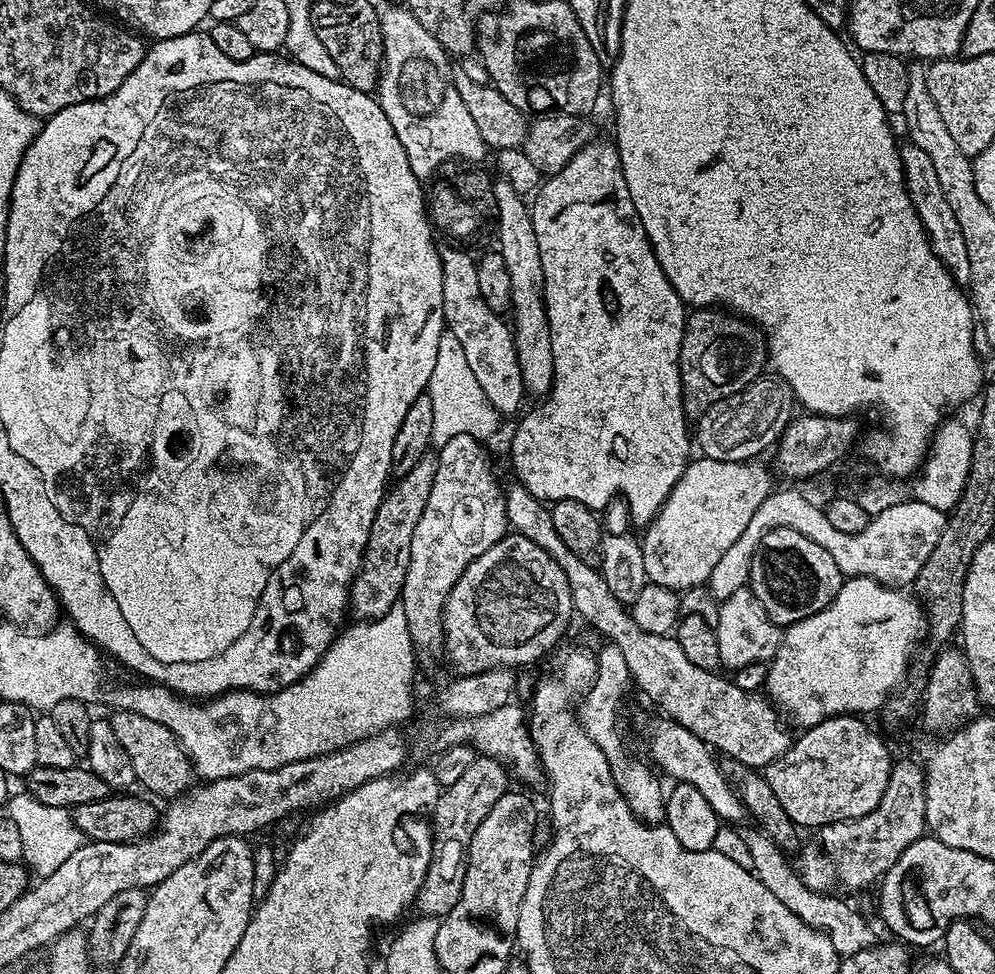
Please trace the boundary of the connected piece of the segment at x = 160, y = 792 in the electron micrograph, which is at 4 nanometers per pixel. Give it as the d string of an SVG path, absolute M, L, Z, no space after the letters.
M113 711L110 723L114 730L114 738L118 738L118 746L122 746L126 754L130 754L130 766L134 766L136 784L139 787L149 788L153 792L151 793L153 797L175 798L189 791L193 783L191 780L194 780L192 761L169 728L162 726L162 722L142 718L142 714L133 712Z

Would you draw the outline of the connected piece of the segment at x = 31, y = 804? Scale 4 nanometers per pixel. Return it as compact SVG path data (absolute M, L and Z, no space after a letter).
M20 790L20 793L9 795L6 805L6 814L18 826L18 834L22 838L23 863L37 877L43 878L54 874L74 850L78 850L86 842L85 836L78 830L78 826L72 820L69 809L58 806L46 806L38 802L34 797L29 796L27 791Z

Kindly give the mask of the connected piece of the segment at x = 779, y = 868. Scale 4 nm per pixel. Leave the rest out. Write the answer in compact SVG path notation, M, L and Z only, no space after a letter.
M760 830L753 831L743 833L746 850L750 850L750 858L754 858L751 871L755 872L762 886L766 886L766 890L770 890L774 898L778 898L778 902L783 902L789 910L794 910L794 914L798 914L798 918L802 918L806 926L826 934L826 938L830 938L830 946L834 946L834 950L842 958L858 954L858 950L866 950L877 943L878 937L872 933L871 926L856 909L851 908L846 901L839 900L836 894L823 894L807 888L800 881L799 873L793 861L792 864L788 861L791 859L786 853Z

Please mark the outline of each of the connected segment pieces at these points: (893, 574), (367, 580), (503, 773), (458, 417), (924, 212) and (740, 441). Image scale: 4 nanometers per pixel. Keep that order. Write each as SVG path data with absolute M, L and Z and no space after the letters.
M777 487L766 498L766 502L754 510L754 518L750 518L746 530L742 530L738 542L734 542L734 546L722 554L714 570L710 570L706 587L717 602L730 598L730 594L742 590L749 583L748 571L754 554L762 538L766 538L766 534L775 528L798 530L798 534L810 538L810 542L822 546L822 550L834 558L834 566L838 566L841 577L865 576L889 586L908 586L916 581L922 566L926 566L926 558L930 558L934 546L938 546L938 538L944 529L945 513L934 510L934 506L926 506L926 502L910 499L871 517L866 530L858 530L858 534L842 534L842 530L836 529L826 519L819 503L816 505L810 497L803 496L796 489L799 487L784 487L788 488Z
M436 454L418 458L410 474L399 477L385 491L384 501L378 506L370 526L364 561L360 563L348 590L350 612L356 615L357 621L376 620L399 601L406 582L406 570L410 570L410 542L414 542L414 530L418 526L418 518L422 518L422 510L426 510L430 489L434 486L434 474L438 474L438 462Z
M480 756L454 785L443 789L430 812L432 829L432 861L426 870L426 876L416 895L415 907L426 916L443 918L458 902L462 894L464 865L468 855L468 844L476 828L482 826L482 818L490 814L494 802L510 791L510 773L504 765L489 756Z
M445 331L438 342L437 361L434 362L433 373L426 394L433 403L432 445L440 449L459 434L468 434L477 438L492 436L500 428L502 417L494 406L482 394L482 386L474 379L470 365L466 363L466 354L462 344L450 331Z
M908 142L900 149L900 161L904 167L904 181L908 187L910 202L926 230L929 246L957 284L971 285L970 257L966 254L966 242L962 239L962 230L958 226L958 218L954 218L953 208L946 203L946 194L942 194L942 186L938 183L938 174L934 171L931 159L925 151Z
M761 378L741 392L714 402L704 416L699 417L694 428L694 440L709 460L738 462L739 460L755 461L759 452L764 452L779 441L780 435L794 419L794 397L792 388L779 378Z

